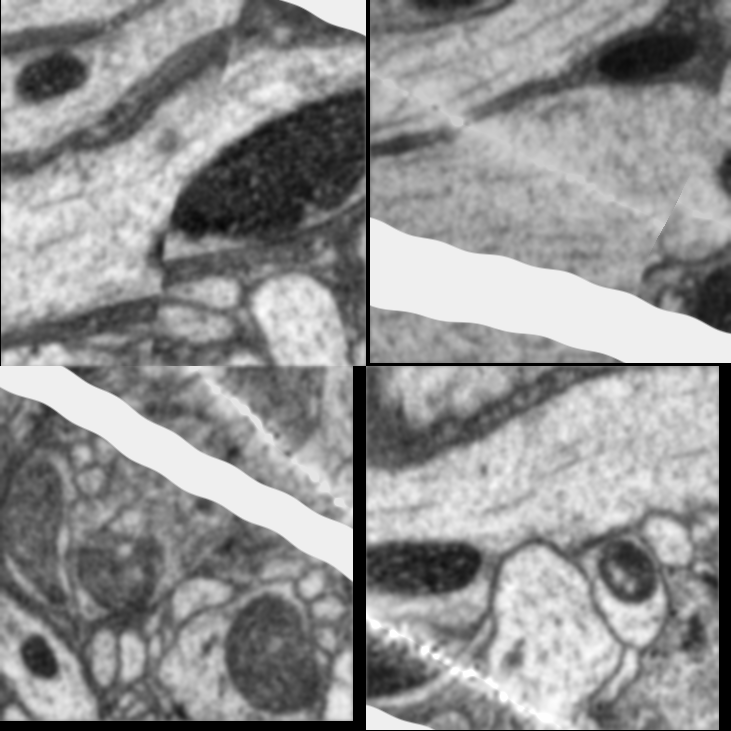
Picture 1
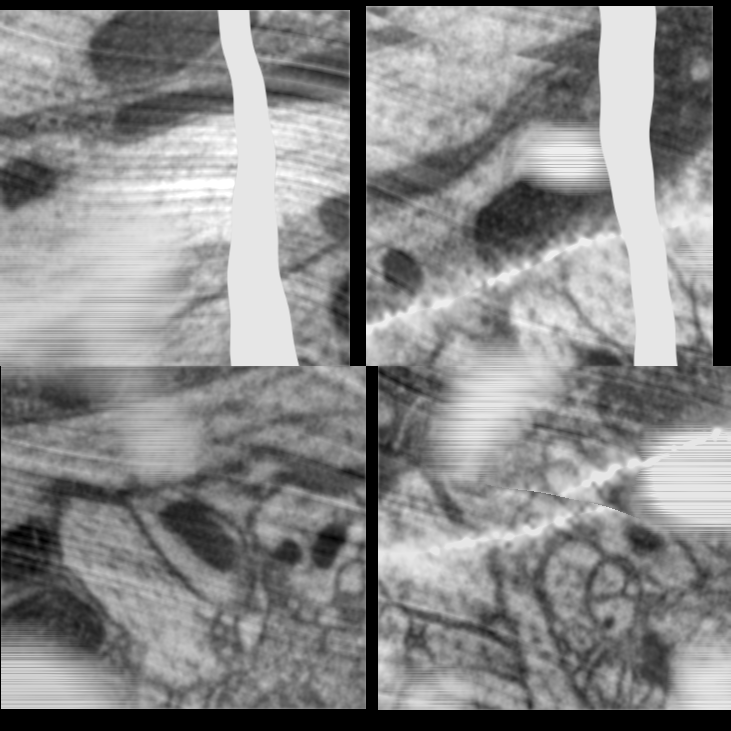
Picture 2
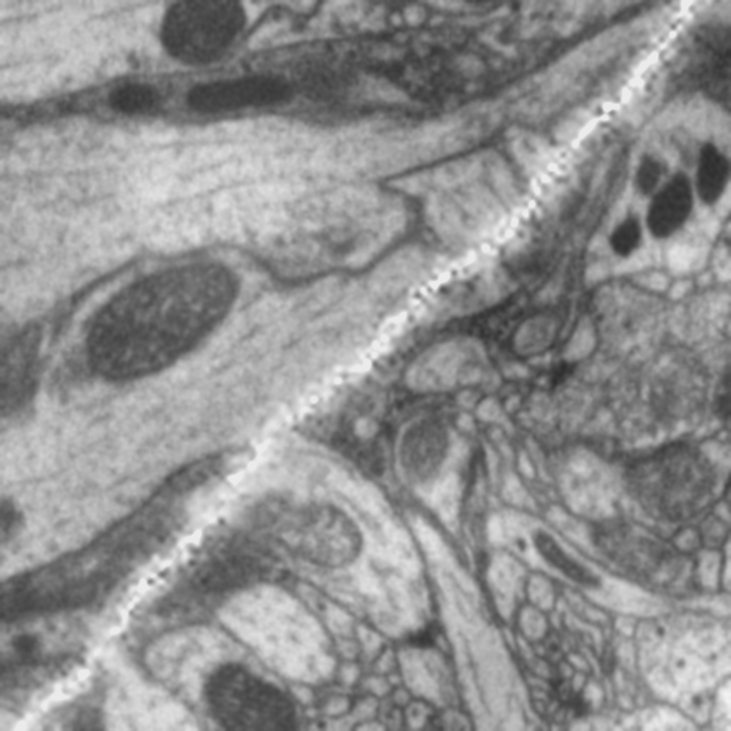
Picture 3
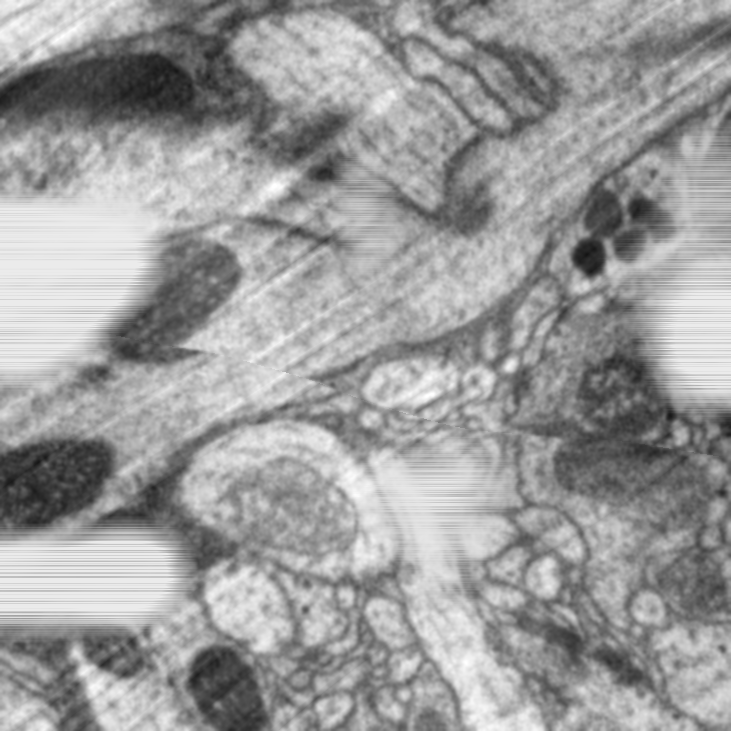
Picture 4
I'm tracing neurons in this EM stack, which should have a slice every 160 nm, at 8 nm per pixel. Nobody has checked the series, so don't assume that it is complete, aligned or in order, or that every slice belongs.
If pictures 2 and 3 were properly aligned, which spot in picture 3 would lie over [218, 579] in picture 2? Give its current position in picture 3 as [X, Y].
[611, 232]

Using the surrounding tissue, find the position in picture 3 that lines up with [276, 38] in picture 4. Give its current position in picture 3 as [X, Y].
[288, 66]

